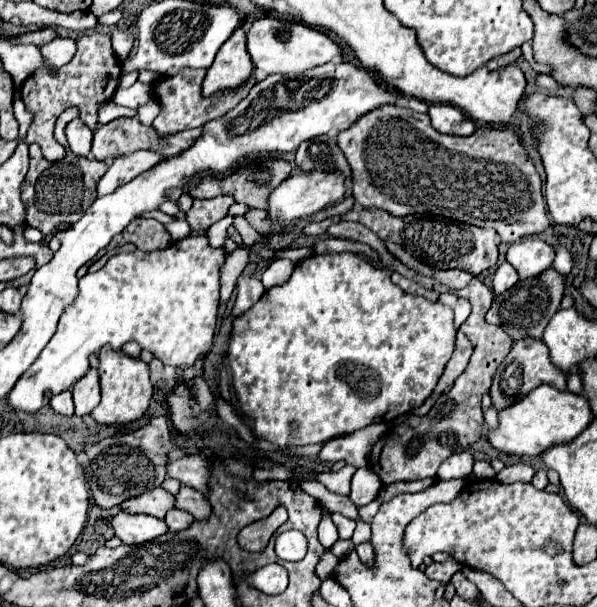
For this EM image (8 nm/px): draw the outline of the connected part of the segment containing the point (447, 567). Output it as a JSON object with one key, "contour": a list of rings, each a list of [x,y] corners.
{"contour":[[[449,558],[449,560],[445,560],[445,562],[433,562],[433,564],[429,564],[429,566],[425,568],[425,574],[432,580],[447,584],[459,568],[461,568],[459,562],[455,562],[453,558]]]}

